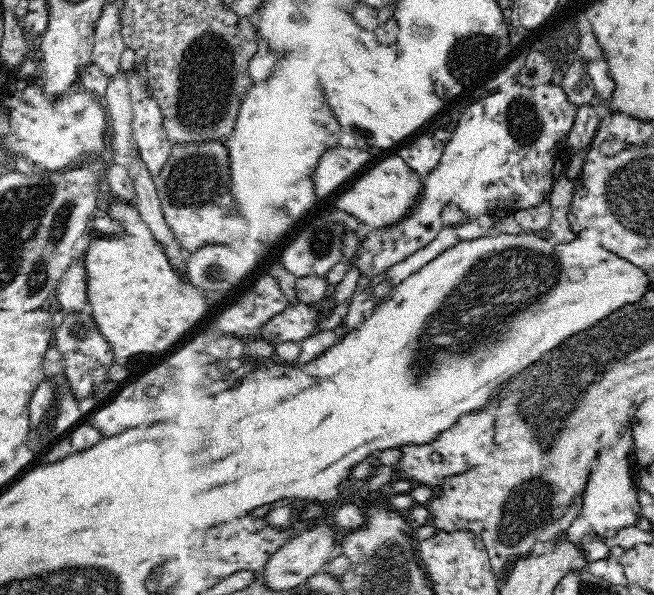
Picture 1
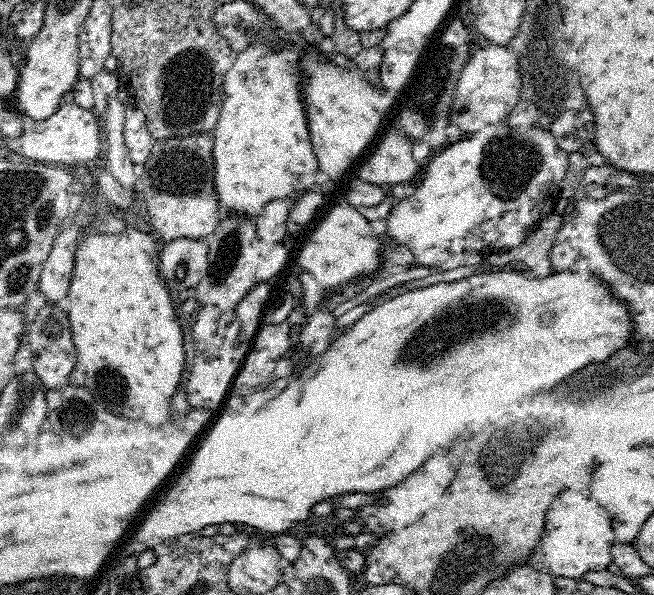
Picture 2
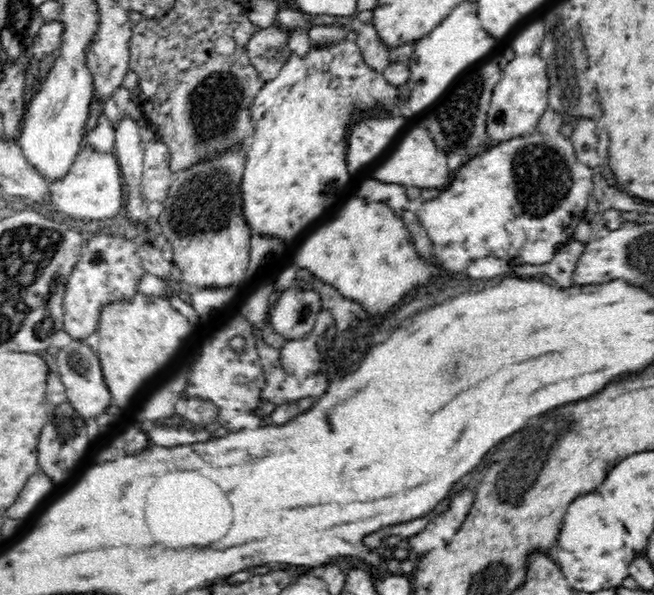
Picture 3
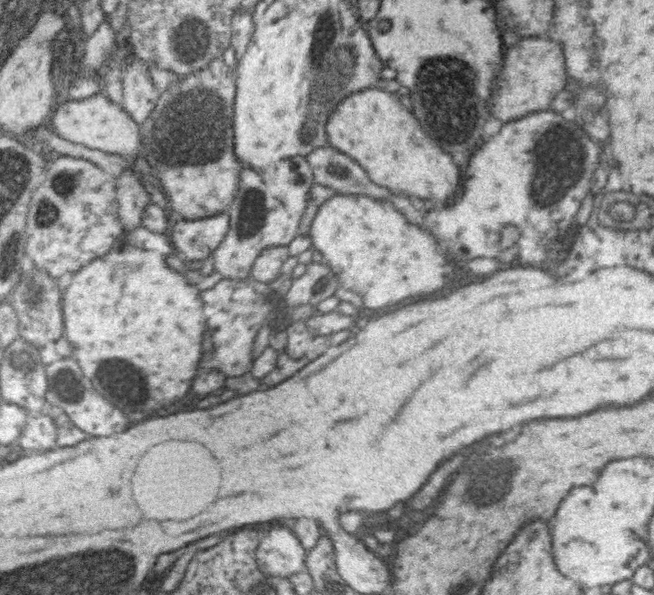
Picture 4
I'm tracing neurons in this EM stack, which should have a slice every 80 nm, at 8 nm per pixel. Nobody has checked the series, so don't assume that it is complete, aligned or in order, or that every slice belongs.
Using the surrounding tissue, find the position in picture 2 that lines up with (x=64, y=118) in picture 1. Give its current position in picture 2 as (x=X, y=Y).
(x=49, y=122)

